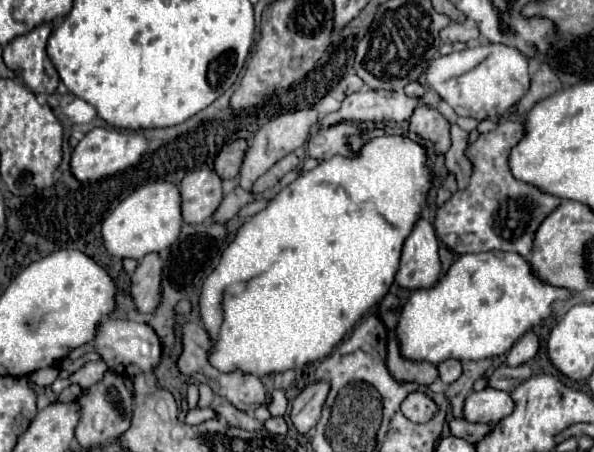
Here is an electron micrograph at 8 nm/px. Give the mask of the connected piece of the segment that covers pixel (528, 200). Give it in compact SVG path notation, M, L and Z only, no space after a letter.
M503 122L493 132L481 134L477 142L469 144L465 154L475 164L469 186L461 192L455 192L437 210L435 218L435 232L439 240L455 254L503 250L529 258L541 222L561 204L561 198L543 192L533 184L517 180L511 174L509 154L523 140L523 136L525 122Z

